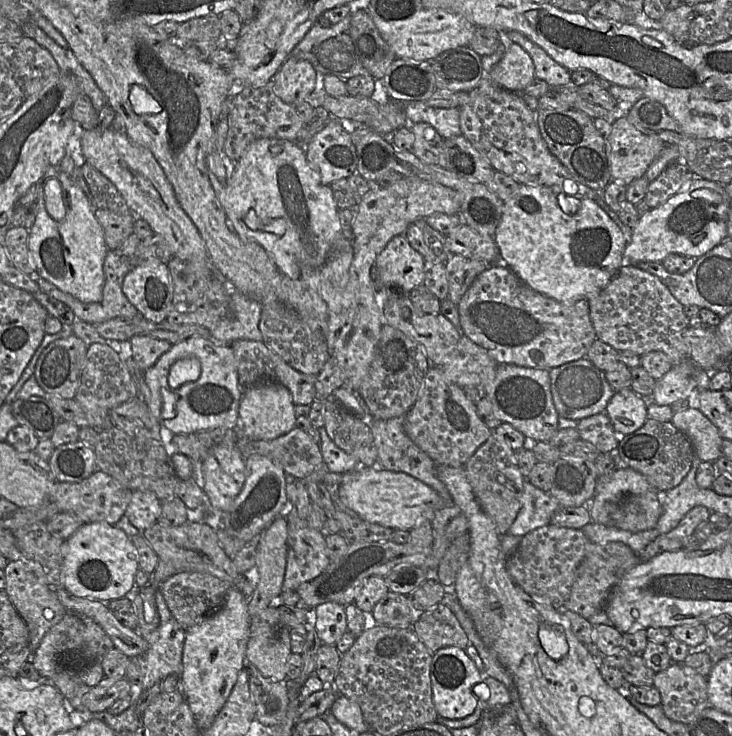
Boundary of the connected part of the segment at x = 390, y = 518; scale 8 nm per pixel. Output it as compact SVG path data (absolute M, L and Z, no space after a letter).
M358 466L342 475L339 486L341 501L363 520L393 530L410 531L422 521L431 521L436 510L442 507L438 493L417 478L404 472L393 472Z

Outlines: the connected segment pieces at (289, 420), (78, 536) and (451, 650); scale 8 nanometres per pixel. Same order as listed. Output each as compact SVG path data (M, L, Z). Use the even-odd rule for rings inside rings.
M260 382L243 391L239 406L241 437L249 440L272 440L295 428L295 405L290 391L276 382Z
M85 523L65 541L61 582L74 596L104 603L123 598L134 586L138 569L138 555L132 539L115 525Z
M449 646L437 650L433 653L430 664L430 679L432 688L432 700L439 717L458 720L471 715L477 707L478 699L473 694L473 687L480 683L481 674L472 659L466 654L465 650Z

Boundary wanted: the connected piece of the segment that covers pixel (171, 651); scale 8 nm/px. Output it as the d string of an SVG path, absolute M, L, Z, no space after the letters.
M160 590L156 591L155 602L160 624L155 631L144 637L148 642L148 649L138 657L143 677L142 691L170 674L180 677L182 672L186 629L173 617Z

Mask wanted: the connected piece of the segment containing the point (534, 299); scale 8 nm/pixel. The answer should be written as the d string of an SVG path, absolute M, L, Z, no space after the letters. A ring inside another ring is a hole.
M492 264L480 273L457 305L460 331L483 347L498 364L547 369L586 357L597 339L590 319L588 299L560 302L532 289L505 264Z

